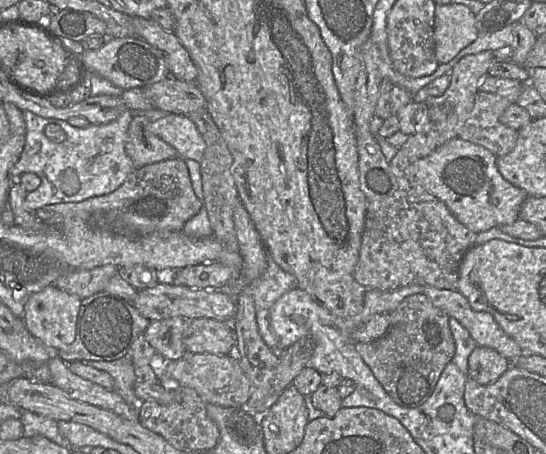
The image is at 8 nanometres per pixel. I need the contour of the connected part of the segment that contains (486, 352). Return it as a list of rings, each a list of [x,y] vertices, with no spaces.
[[[477,346],[468,358],[468,377],[480,385],[494,383],[511,363],[496,350]]]

